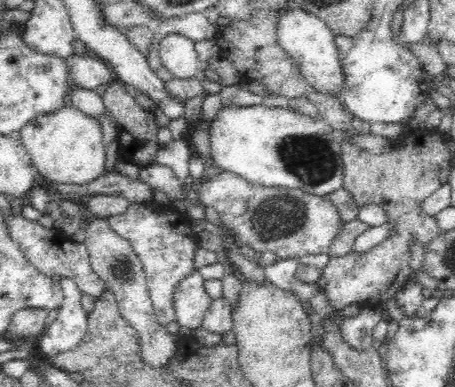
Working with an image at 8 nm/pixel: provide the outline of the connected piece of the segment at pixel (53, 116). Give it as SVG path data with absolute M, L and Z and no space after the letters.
M69 104L55 112L39 114L27 122L18 135L23 151L39 176L57 184L74 185L95 182L105 174L107 154L102 138L100 121Z

